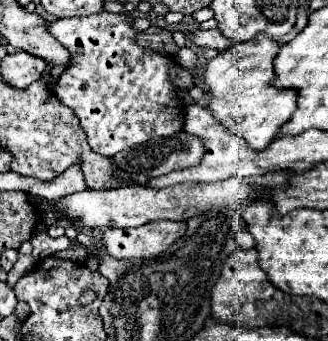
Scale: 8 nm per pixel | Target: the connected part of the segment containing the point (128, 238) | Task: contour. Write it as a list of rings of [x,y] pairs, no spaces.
[[[149,222],[135,230],[107,228],[103,234],[103,246],[107,254],[125,258],[151,258],[167,250],[187,230],[187,222]]]

